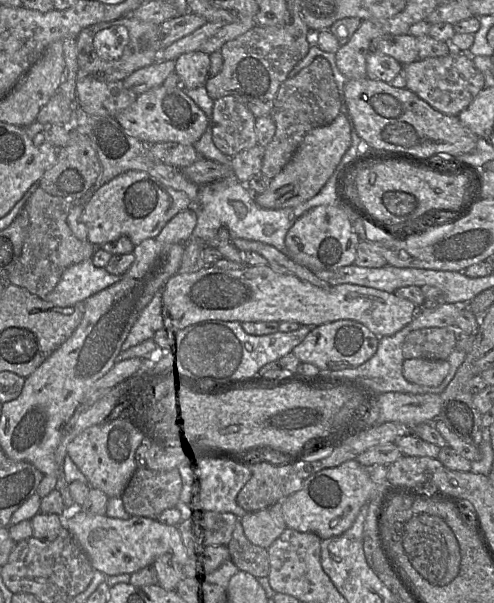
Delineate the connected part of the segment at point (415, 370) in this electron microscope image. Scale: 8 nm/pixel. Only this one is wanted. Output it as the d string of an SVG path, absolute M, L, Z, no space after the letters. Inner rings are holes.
M404 359L404 378L422 386L438 386L447 376L450 364L447 360Z

